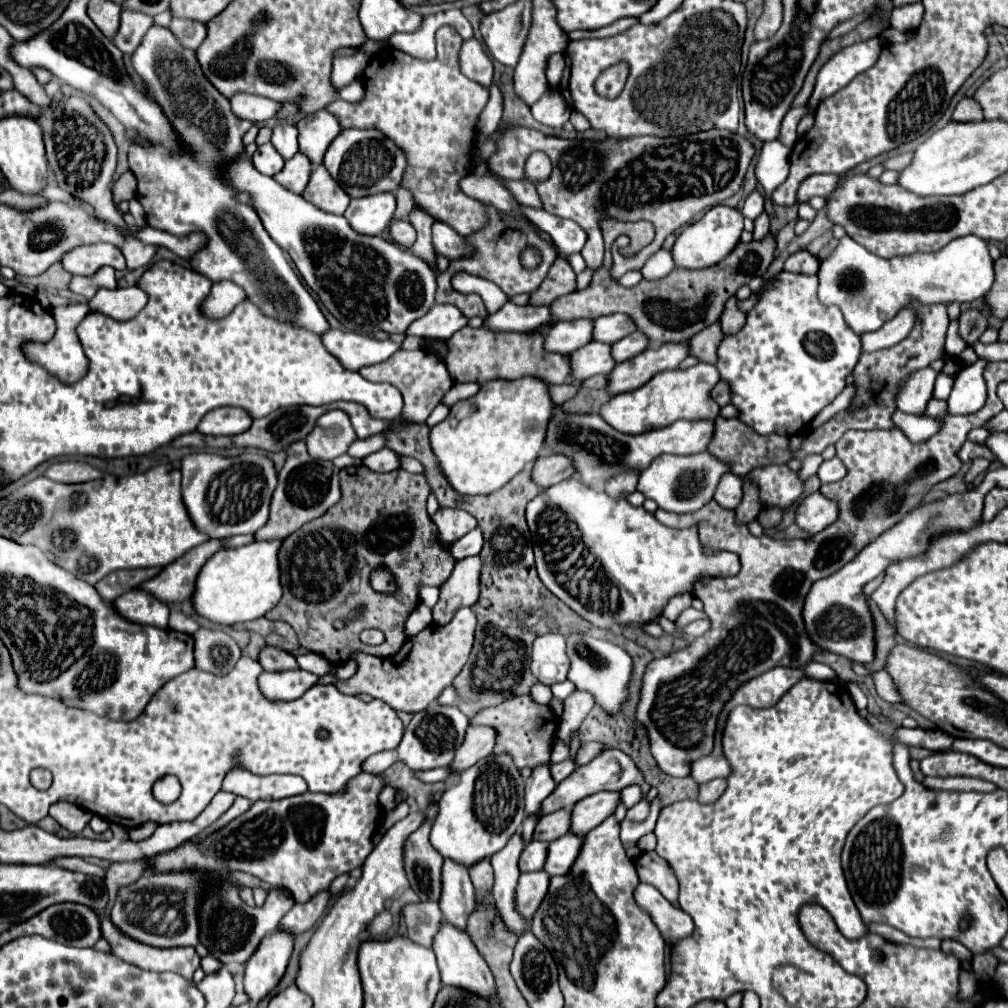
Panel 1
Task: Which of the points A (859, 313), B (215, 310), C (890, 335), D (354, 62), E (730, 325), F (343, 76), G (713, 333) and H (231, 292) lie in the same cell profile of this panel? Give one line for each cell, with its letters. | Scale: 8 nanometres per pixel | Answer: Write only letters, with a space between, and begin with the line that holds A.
A
B H
C
D F
E
G

